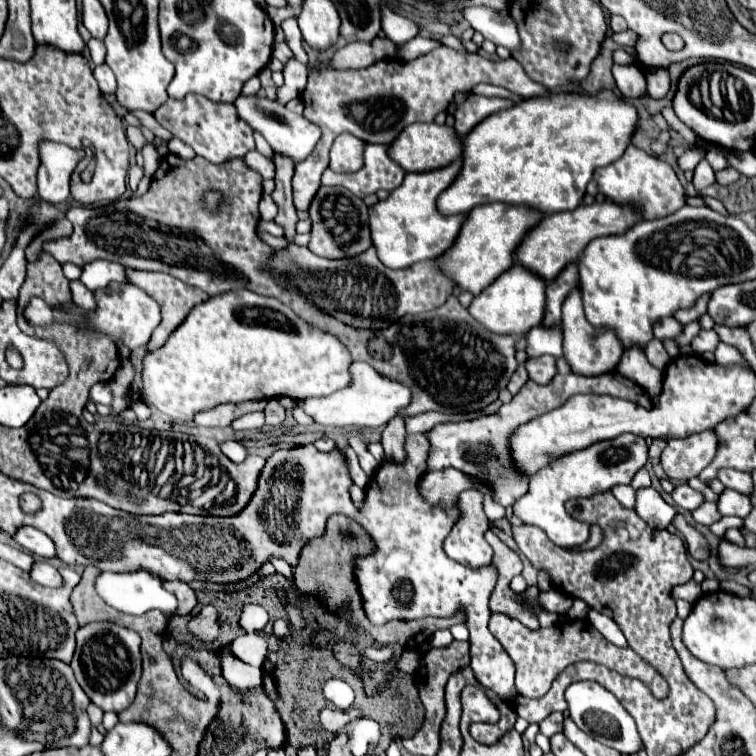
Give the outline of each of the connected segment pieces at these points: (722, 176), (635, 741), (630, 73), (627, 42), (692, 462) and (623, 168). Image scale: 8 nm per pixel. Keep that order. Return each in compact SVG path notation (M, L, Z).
M732 167L716 173L716 181L718 181L720 185L730 185L730 183L734 183L738 177L740 177L740 173L738 173L736 169L732 169Z
M594 681L572 683L566 689L566 701L568 701L568 711L570 711L570 717L574 719L574 723L584 733L588 733L596 741L600 741L602 745L612 747L612 749L620 751L622 755L632 755L632 753L638 753L640 749L644 749L644 743L640 739L640 733L636 729L636 723L634 723L632 715L602 685L598 685Z
M614 65L612 73L614 73L616 85L624 97L630 97L630 99L648 97L646 79L644 79L644 73L640 71L638 65L628 65L628 67Z
M622 31L622 33L614 33L612 39L622 45L622 47L634 47L636 45L636 35L632 31Z
M702 431L686 439L670 439L662 451L660 463L668 479L688 481L714 459L718 439L714 431Z
M630 145L626 149L626 153L618 161L598 169L594 173L594 179L596 179L598 187L600 187L600 191L610 201L614 201L614 203L630 203L630 201L634 201L642 211L642 219L666 217L666 215L674 213L676 209L680 209L686 203L684 201L684 197L686 197L684 187L680 185L674 169L668 163L664 163L662 159L644 153L642 149L638 149L634 145Z

